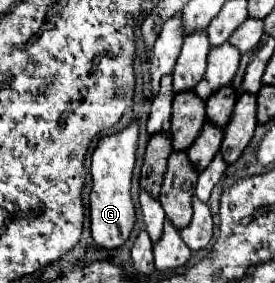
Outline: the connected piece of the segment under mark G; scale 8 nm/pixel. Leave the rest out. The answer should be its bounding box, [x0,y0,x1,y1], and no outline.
[90,121,138,249]

